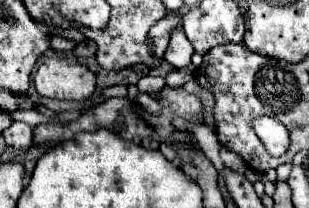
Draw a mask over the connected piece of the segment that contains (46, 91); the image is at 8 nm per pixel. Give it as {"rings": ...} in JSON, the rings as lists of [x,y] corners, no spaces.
{"rings":[[[48,58],[38,66],[34,84],[40,96],[82,102],[94,94],[96,74],[80,62],[66,58]]]}

